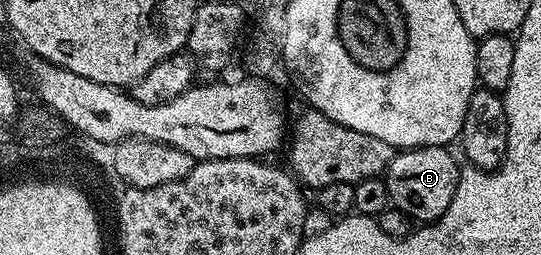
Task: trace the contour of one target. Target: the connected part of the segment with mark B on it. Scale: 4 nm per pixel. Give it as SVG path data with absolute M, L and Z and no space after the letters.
M440 145L398 152L383 174L392 208L403 211L417 223L439 220L443 211L451 207L457 181L463 175L462 170L457 170L457 161L449 152L448 148Z

